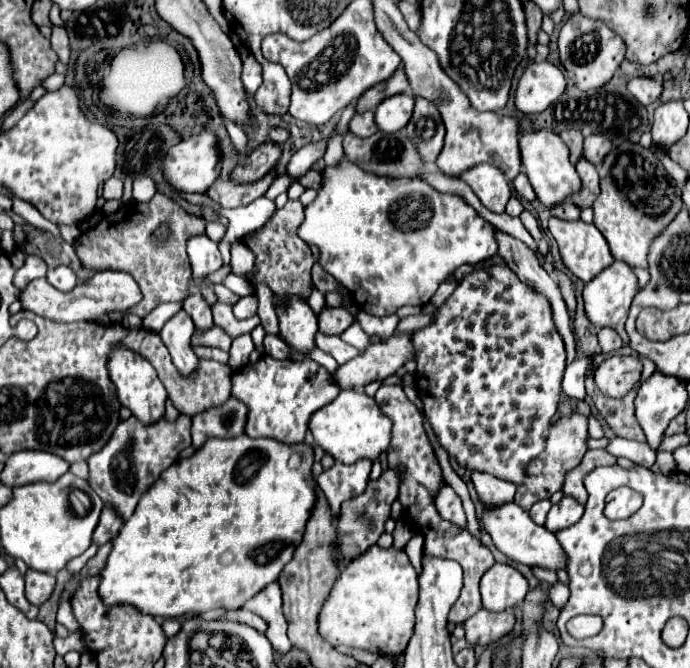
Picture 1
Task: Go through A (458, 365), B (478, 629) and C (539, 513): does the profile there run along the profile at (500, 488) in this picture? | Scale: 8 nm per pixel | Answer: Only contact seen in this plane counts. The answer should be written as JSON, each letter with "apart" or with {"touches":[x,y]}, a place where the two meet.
{"A":{"touches":[495,475]},"B":"apart","C":"apart"}

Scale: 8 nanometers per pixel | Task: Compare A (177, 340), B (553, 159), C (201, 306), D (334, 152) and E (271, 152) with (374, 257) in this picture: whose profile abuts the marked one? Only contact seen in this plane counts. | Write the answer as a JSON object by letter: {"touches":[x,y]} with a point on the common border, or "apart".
{"A":"apart","B":"apart","C":"apart","D":{"touches":[335,164]},"E":"apart"}

